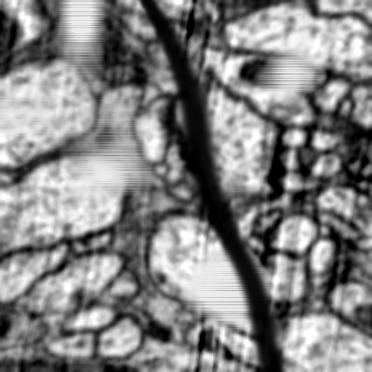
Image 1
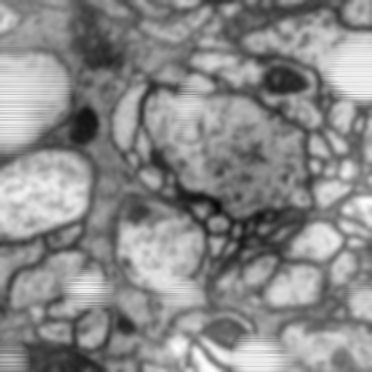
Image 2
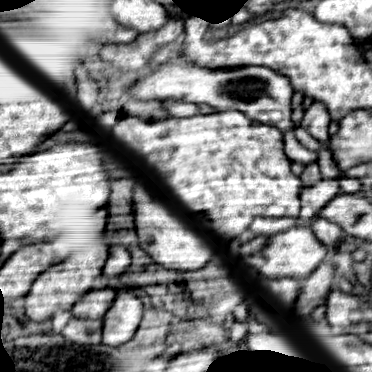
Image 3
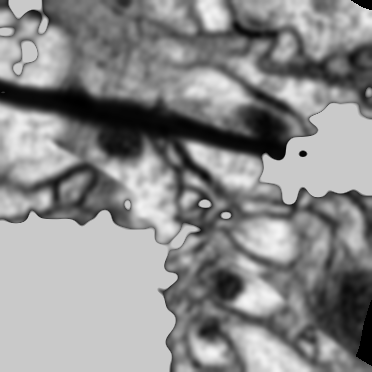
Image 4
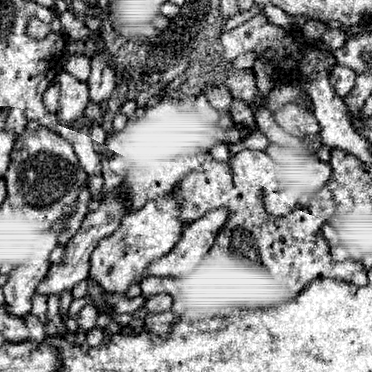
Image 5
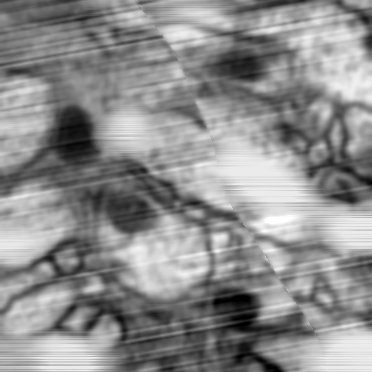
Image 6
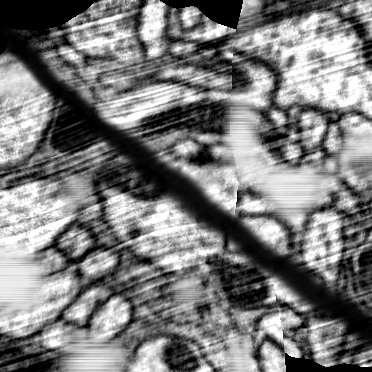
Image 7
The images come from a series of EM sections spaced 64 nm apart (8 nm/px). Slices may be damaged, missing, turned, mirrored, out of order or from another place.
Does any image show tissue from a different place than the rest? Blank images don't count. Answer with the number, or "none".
5

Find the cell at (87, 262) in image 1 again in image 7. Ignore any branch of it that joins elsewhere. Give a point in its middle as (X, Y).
(23, 316)

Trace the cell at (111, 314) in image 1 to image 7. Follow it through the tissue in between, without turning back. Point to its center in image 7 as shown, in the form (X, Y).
(92, 298)

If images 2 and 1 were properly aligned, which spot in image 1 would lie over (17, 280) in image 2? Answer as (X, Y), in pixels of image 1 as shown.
(34, 291)

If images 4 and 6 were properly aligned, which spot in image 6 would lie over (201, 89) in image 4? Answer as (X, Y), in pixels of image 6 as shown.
(180, 47)

